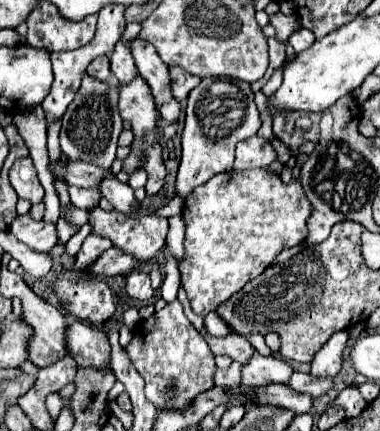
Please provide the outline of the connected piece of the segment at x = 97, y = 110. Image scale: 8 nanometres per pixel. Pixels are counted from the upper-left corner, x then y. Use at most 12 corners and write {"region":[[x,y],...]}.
{"region":[[89,74],[67,106],[61,148],[109,168],[123,128],[117,86]]}

